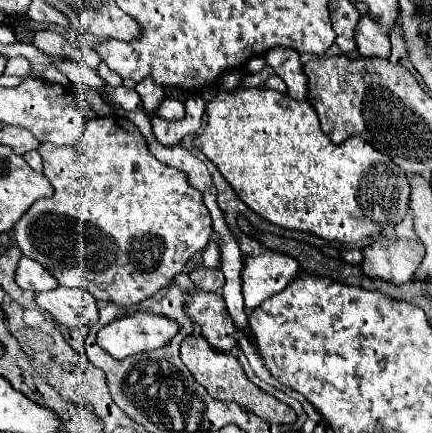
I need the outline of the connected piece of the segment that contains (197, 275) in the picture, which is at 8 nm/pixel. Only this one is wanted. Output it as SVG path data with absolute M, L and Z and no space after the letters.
M193 268L189 272L189 278L197 288L203 288L209 292L219 292L219 288L223 286L223 274L213 268Z

